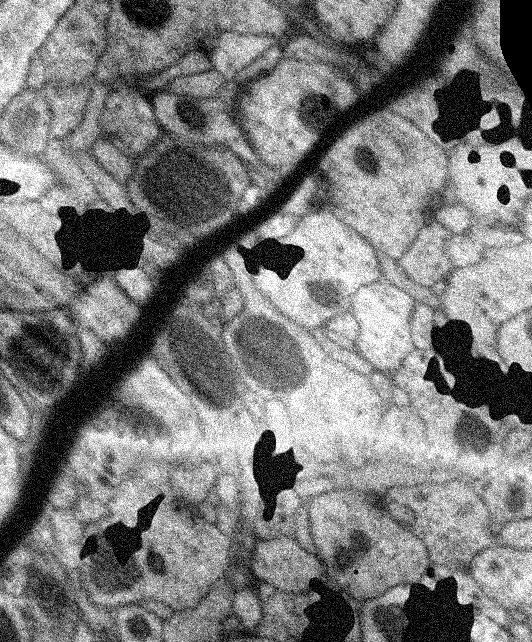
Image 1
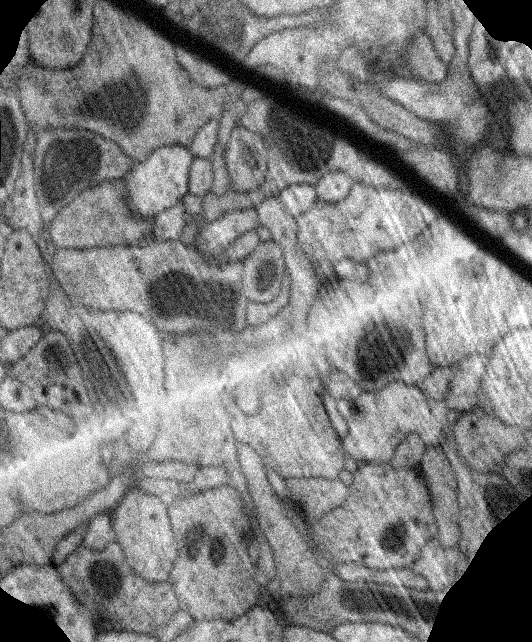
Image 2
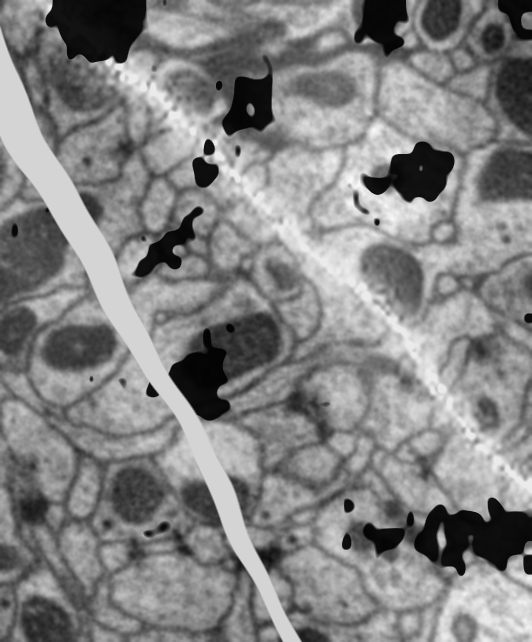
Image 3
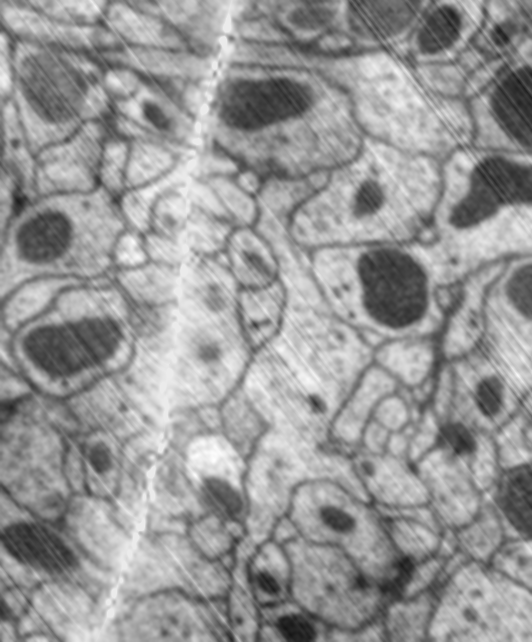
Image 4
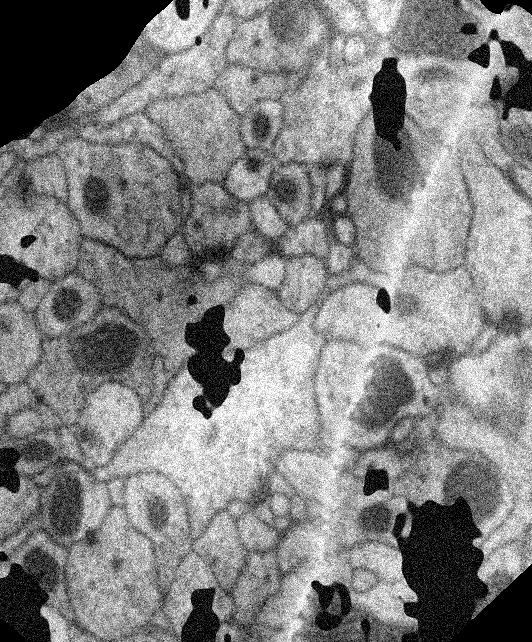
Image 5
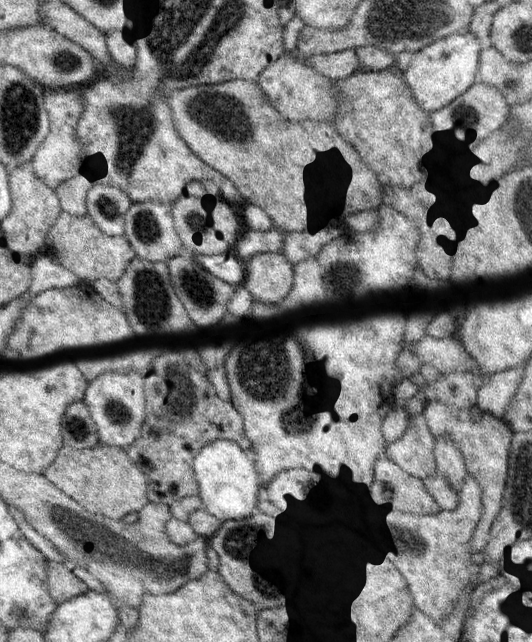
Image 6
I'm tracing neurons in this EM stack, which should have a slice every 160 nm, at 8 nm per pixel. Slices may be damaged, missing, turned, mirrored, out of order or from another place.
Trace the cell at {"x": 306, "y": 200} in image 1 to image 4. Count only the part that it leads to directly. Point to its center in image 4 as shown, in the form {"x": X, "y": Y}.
{"x": 297, "y": 382}

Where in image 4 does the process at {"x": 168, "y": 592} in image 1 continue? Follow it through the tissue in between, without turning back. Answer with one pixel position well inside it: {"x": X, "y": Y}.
{"x": 166, "y": 562}

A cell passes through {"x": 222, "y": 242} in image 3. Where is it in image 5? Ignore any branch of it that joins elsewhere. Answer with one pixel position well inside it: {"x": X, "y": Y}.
{"x": 311, "y": 238}

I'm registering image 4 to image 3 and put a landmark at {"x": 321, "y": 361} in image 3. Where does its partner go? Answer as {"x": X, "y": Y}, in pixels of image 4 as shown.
{"x": 280, "y": 364}

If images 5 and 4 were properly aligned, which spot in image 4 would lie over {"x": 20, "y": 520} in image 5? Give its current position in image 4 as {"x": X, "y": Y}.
{"x": 239, "y": 617}

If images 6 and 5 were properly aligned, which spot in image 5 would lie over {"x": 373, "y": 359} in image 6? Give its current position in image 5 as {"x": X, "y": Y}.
{"x": 285, "y": 465}

